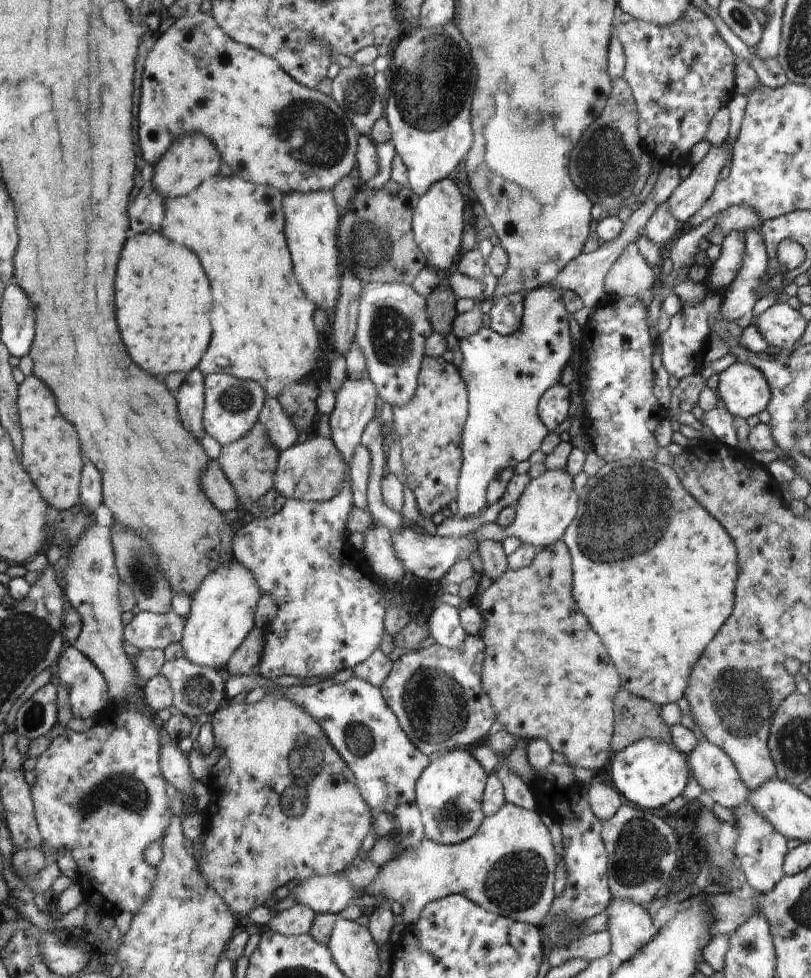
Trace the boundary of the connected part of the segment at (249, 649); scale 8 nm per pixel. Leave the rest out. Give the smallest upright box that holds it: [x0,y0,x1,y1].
[224,627,265,675]

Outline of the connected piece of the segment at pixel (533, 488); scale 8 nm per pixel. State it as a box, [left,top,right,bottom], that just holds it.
[476,469,579,549]

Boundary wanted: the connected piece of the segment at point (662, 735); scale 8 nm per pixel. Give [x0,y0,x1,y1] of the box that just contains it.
[612,689,671,752]

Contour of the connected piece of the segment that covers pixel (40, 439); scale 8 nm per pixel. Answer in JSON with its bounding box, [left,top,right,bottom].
[17,376,82,510]

